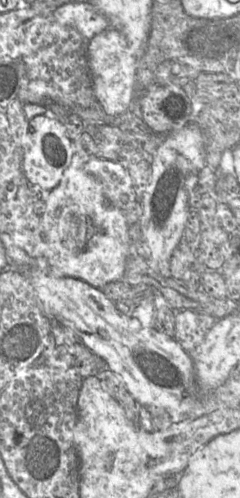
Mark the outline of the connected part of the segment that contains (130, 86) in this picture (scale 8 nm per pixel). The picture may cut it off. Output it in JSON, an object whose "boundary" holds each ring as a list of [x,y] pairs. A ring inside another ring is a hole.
{"boundary":[[[109,26],[95,35],[87,46],[88,67],[94,96],[108,115],[117,115],[132,108],[138,59],[130,52],[125,37]]]}

